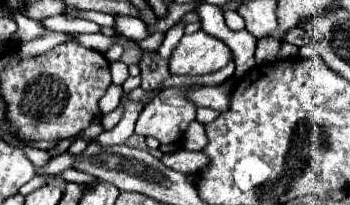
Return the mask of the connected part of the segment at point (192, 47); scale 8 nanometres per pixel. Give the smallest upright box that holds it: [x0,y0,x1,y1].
[168,30,232,76]

